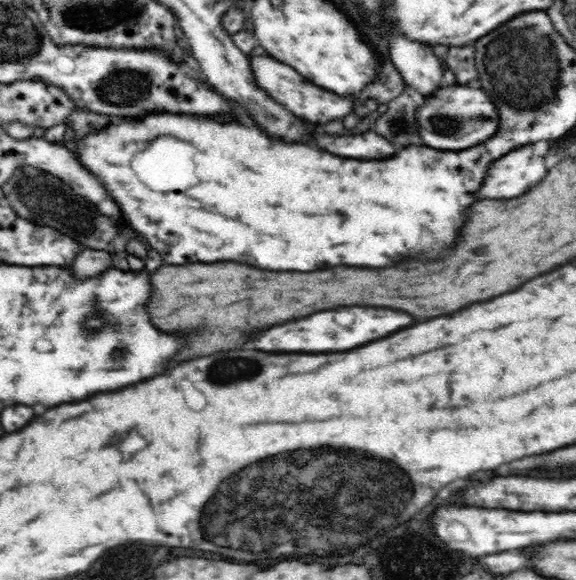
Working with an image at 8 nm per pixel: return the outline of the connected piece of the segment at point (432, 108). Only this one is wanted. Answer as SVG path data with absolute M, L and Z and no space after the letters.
M477 85L438 87L424 106L416 110L418 132L422 144L438 150L464 150L484 142L497 130L498 115L487 94Z

